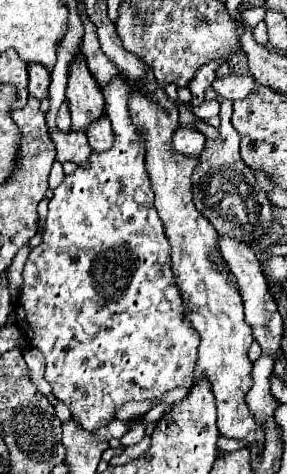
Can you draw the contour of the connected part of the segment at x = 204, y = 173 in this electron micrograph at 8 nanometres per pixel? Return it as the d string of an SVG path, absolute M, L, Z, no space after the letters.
M221 100L219 110L219 136L221 140L207 140L199 156L199 164L193 170L193 204L195 208L215 226L219 234L229 234L231 238L241 238L247 246L259 246L261 238L271 232L271 202L261 186L257 186L251 170L241 162L239 156L239 134L231 126L231 100Z

